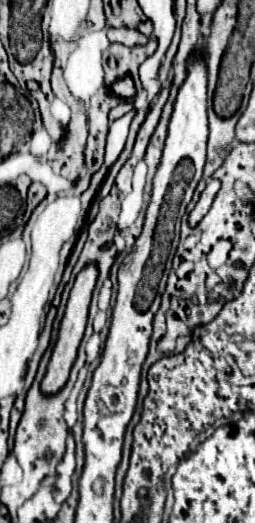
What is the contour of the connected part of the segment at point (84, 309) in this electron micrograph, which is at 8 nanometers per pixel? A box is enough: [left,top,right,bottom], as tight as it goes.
[41,265,97,395]

